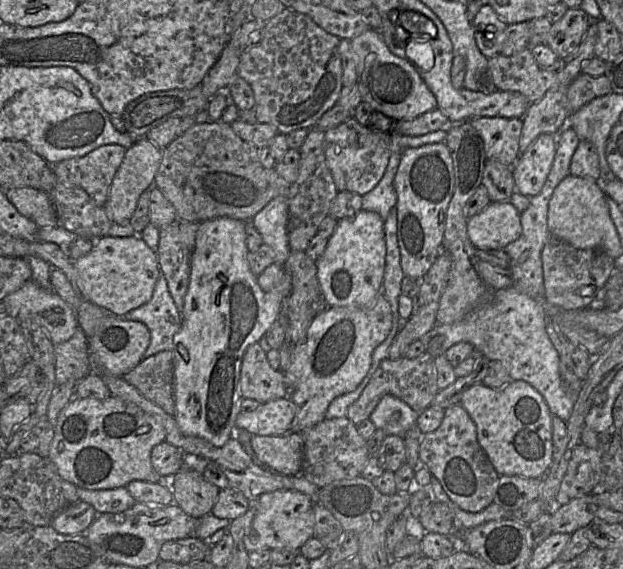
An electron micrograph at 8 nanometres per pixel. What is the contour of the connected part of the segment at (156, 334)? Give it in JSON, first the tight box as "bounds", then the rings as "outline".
{"bounds":[121,274,181,359],"outline":[[[162,274],[156,282],[151,299],[121,318],[142,322],[149,329],[150,343],[143,359],[164,350],[172,350],[174,335],[181,326],[181,314]]]}

